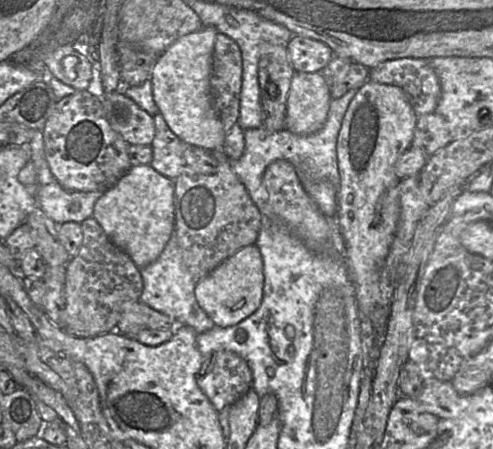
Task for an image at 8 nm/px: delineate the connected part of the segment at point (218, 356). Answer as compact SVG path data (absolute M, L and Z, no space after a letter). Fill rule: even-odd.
M226 350L205 357L197 379L199 388L218 412L252 389L252 381L247 361Z

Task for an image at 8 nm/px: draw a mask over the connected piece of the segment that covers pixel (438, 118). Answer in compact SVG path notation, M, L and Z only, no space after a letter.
M435 112L418 116L411 146L418 146L432 156L452 141L451 126L445 117Z

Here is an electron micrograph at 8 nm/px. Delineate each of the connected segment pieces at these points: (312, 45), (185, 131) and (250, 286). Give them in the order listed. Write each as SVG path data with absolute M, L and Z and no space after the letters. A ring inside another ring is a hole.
M299 35L293 36L286 48L295 72L322 72L335 57L332 49L325 43Z
M204 26L181 37L158 57L149 79L158 112L169 128L183 142L206 150L224 150L227 134L212 97L212 60L217 34L213 27Z
M255 244L242 247L196 284L195 297L215 326L234 326L251 316L260 306L264 290L264 268Z

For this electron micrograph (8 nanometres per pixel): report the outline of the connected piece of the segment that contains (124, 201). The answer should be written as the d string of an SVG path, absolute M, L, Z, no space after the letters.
M151 165L131 166L126 174L97 200L93 218L101 225L111 242L125 252L139 269L142 269L159 257L174 231L174 181L155 171Z

